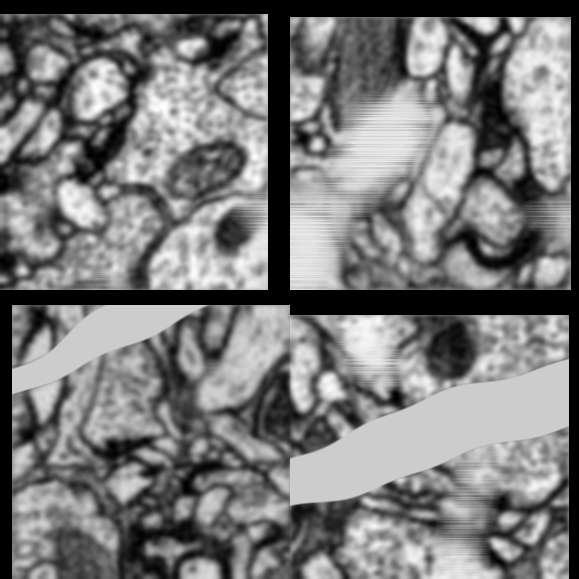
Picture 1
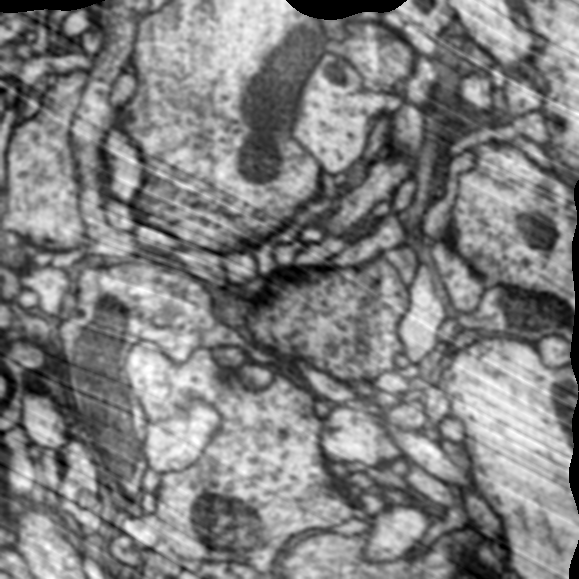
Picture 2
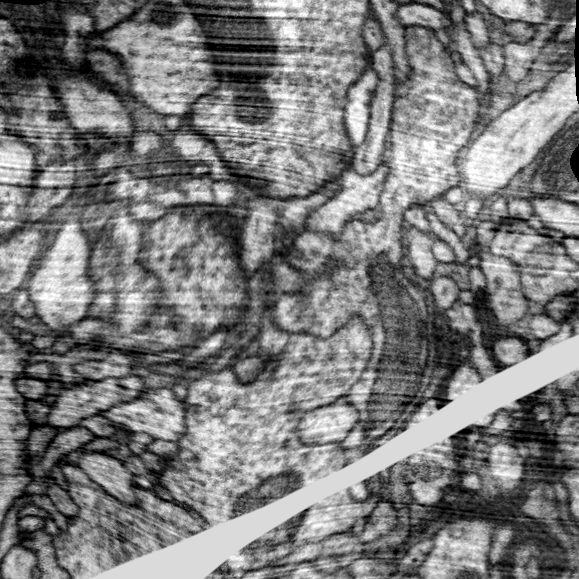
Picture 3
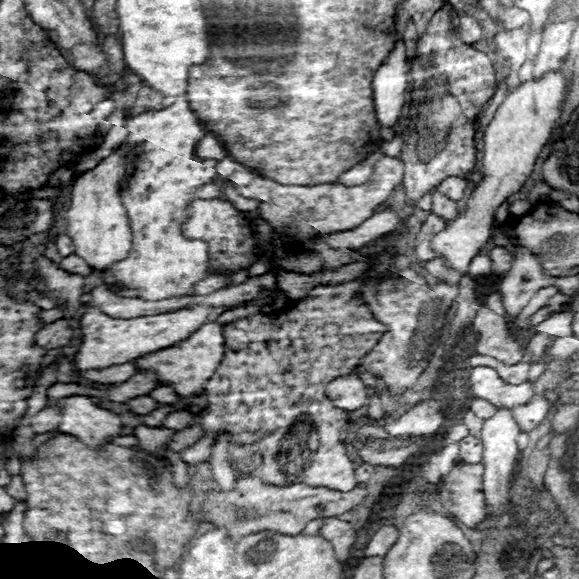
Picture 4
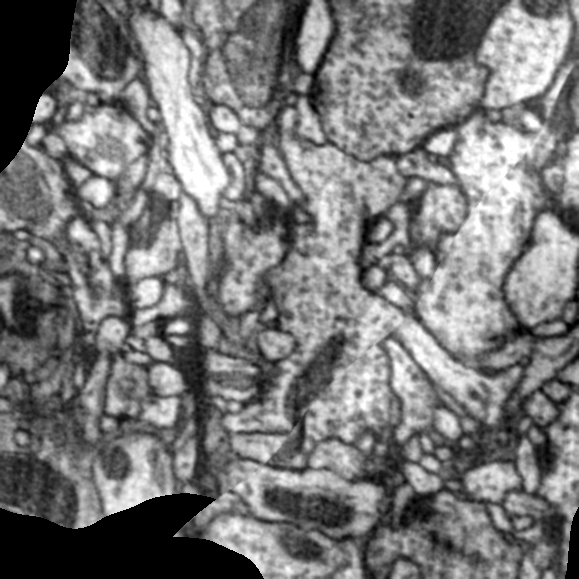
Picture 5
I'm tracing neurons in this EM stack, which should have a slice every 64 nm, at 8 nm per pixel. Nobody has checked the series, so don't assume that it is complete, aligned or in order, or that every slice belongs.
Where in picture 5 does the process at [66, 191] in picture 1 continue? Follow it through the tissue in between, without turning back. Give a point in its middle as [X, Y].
[489, 483]

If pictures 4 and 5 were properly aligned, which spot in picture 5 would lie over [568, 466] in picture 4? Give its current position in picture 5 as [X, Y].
[36, 339]

